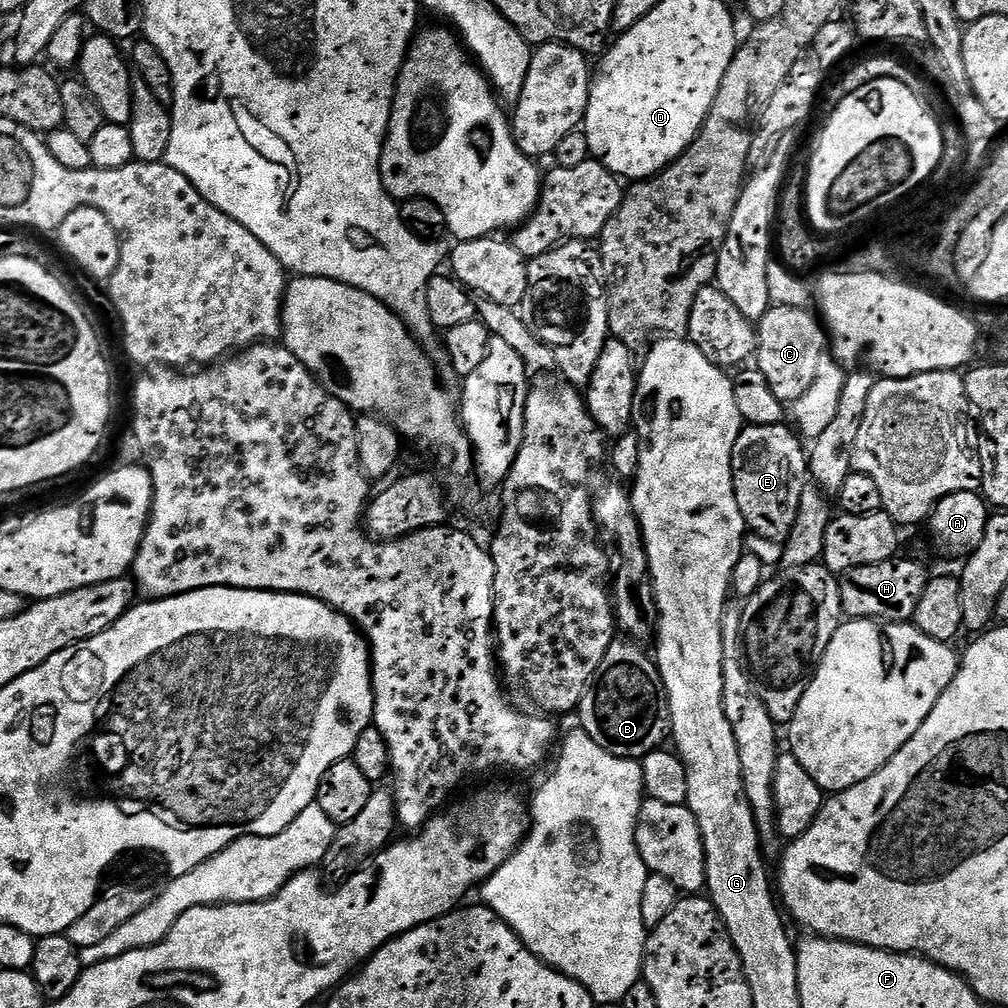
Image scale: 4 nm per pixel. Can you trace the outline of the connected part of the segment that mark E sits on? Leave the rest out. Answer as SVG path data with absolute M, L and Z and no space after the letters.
M787 423L741 427L738 442L734 442L732 477L738 510L747 531L753 536L783 545L794 530L794 518L798 516L802 490L810 484L808 452L801 437Z

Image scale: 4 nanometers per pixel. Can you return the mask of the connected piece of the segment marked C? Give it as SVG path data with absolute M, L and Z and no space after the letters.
M777 304L769 308L764 317L758 321L756 328L755 367L764 375L766 382L770 382L770 390L774 390L774 395L786 406L790 406L798 398L802 398L802 394L806 394L806 390L810 390L810 386L814 386L818 366L826 356L826 336L822 331L821 321L813 313L812 317L810 313L808 308Z

